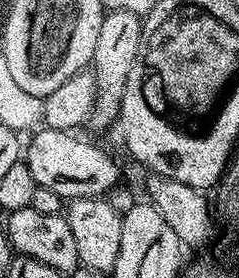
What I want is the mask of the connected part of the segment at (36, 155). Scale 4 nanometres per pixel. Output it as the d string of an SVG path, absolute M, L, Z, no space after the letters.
M40 127L34 133L31 144L25 148L25 163L32 172L38 187L53 190L55 194L70 202L90 196L106 197L107 191L119 180L119 168L109 153L90 144L78 131L66 128Z

